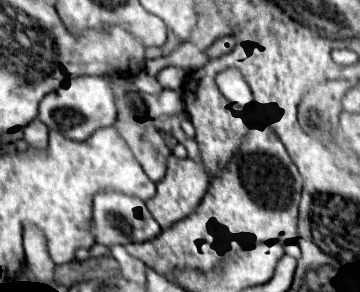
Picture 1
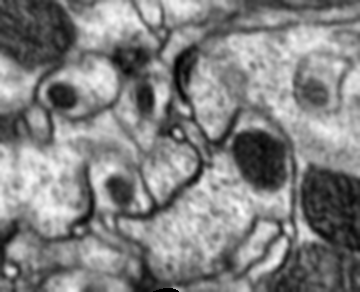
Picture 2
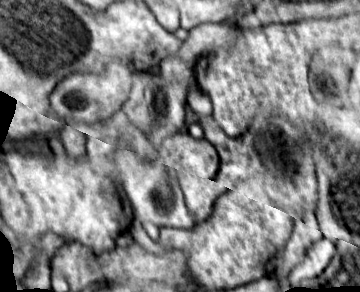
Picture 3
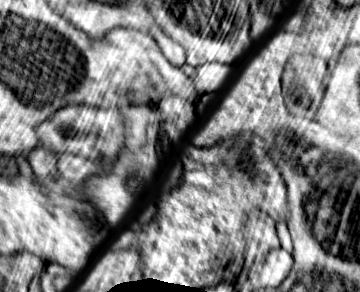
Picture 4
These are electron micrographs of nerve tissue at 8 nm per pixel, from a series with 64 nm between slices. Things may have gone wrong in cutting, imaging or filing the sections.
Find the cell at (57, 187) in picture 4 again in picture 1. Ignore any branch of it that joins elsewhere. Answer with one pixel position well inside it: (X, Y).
(37, 134)

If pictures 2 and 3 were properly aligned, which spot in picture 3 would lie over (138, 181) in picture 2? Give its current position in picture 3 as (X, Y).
(178, 196)

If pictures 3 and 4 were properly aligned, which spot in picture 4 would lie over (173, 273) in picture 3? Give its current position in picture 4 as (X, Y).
(121, 275)

